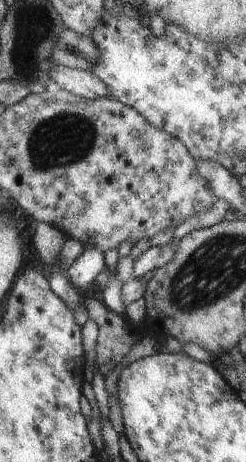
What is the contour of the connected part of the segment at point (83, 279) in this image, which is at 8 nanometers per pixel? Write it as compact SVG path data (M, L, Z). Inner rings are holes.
M86 246L84 252L70 264L70 276L80 292L92 288L100 276L100 272L108 266L106 252L100 246Z

